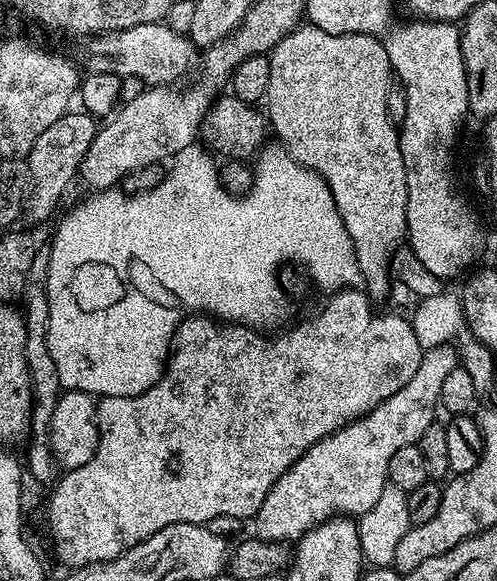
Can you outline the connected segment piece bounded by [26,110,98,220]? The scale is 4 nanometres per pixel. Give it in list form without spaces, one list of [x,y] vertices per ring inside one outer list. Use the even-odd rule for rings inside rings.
[[[83,110],[65,112],[54,126],[49,126],[34,142],[27,154],[28,172],[34,178],[32,188],[32,216],[36,220],[44,220],[51,214],[56,203],[64,196],[68,183],[77,179],[80,163],[84,160],[86,150],[90,150],[90,142],[96,137],[97,117],[89,116]]]

